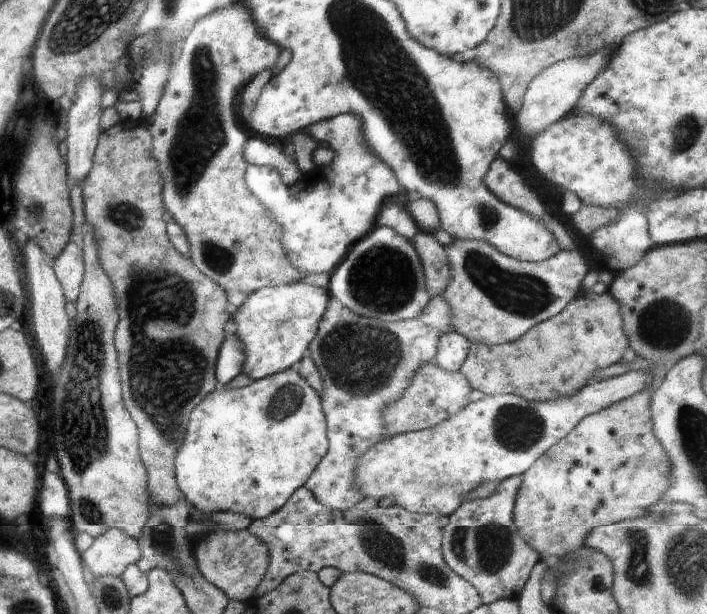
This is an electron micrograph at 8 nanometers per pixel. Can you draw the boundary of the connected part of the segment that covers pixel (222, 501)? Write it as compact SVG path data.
M292 369L273 373L271 376L252 381L247 386L237 387L236 389L226 389L225 386L218 384L215 390L194 408L186 426L184 444L178 448L174 465L175 480L177 486L180 486L180 493L186 496L185 500L188 500L192 507L198 508L200 512L234 512L234 514L246 516L246 519L250 521L266 519L274 512L280 511L280 508L284 507L284 504L294 495L294 492L305 486L320 460L324 459L329 446L325 421L321 399L308 385L308 382Z

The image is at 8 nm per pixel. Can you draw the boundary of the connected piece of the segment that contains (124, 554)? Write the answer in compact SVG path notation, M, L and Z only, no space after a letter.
M116 528L96 537L90 548L81 553L94 576L121 577L126 566L136 565L140 558L137 540Z

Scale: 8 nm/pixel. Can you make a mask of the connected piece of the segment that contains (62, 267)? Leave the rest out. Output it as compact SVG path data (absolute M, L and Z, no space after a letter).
M69 242L64 251L55 258L55 272L66 302L75 303L85 272L81 246Z

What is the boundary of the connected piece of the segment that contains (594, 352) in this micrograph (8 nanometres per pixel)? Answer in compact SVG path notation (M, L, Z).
M610 294L576 296L560 314L540 322L520 340L496 347L470 344L459 372L483 395L511 393L528 401L548 401L575 394L594 370L618 363L629 354L616 302Z

